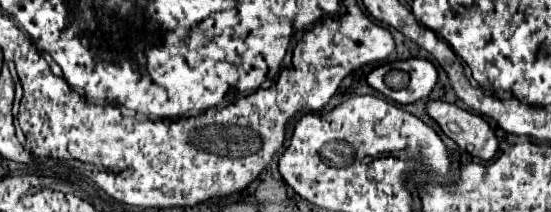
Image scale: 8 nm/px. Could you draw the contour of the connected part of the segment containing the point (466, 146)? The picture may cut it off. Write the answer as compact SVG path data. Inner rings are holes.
M430 100L426 104L426 114L438 122L448 138L452 138L462 150L470 152L472 156L490 160L496 154L498 140L482 116L442 100Z

